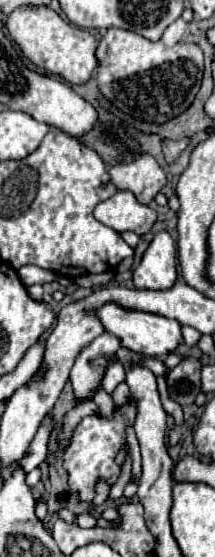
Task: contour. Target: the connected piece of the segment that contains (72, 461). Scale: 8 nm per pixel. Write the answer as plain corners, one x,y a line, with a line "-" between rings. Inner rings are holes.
128,401
124,407
114,409
112,419
102,415
84,417
78,427
74,429
74,437
70,447
64,451
62,465
68,473
68,485
78,495
80,501
92,501
96,495
96,483
106,481
108,485
114,485
122,467
116,463
118,451
126,445
126,427
134,425
136,419
136,403

